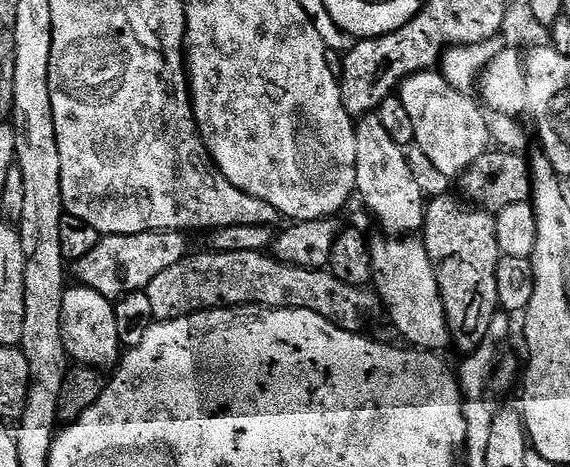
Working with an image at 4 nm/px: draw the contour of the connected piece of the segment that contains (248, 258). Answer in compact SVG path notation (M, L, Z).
M204 251L194 257L194 255L188 255L183 260L178 261L173 267L169 267L165 271L161 271L157 275L156 279L153 279L147 284L145 290L147 298L149 299L150 311L154 320L160 321L172 321L178 317L188 317L191 313L198 313L201 309L218 309L220 307L258 307L261 309L304 309L305 311L311 311L311 307L305 307L306 305L321 305L321 303L315 303L319 295L325 295L325 291L321 291L321 279L324 270L322 269L301 269L288 267L286 264L280 264L275 257L268 255L266 252L254 253L253 251L235 251L233 253L212 253L210 251Z

